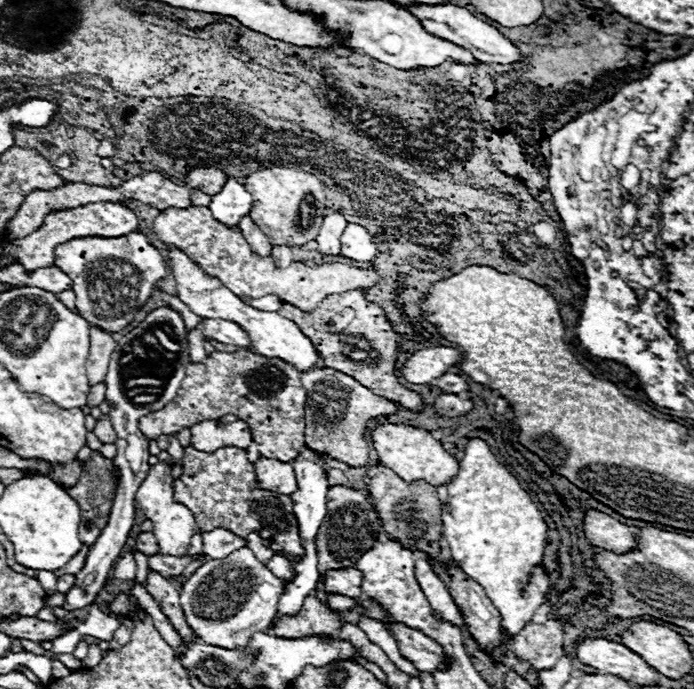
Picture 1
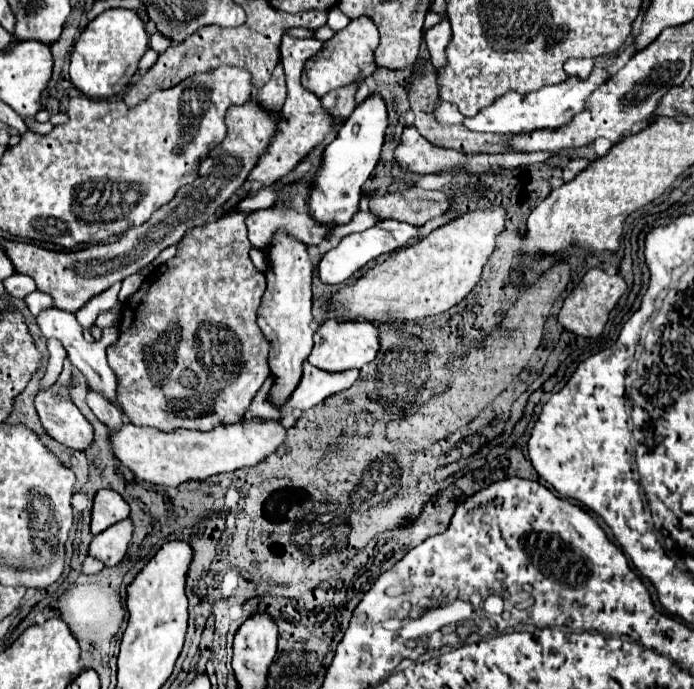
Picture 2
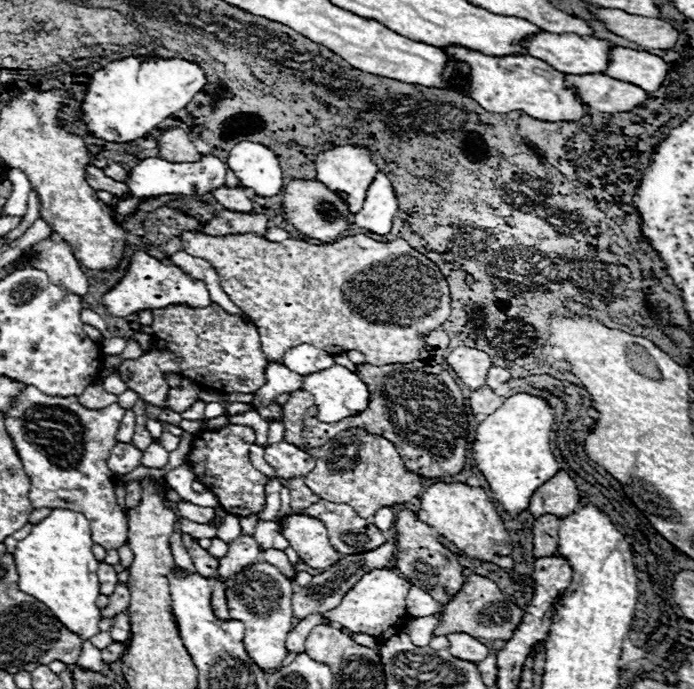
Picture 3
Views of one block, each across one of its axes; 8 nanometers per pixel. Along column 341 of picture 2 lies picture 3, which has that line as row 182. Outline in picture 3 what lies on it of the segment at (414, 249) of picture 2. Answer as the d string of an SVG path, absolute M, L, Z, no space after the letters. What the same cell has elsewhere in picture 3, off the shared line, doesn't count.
M292 180L284 188L282 208L286 220L300 230L302 234L310 238L318 238L322 242L334 242L342 236L344 230L348 230L348 204L336 194L330 192L330 188L318 180Z

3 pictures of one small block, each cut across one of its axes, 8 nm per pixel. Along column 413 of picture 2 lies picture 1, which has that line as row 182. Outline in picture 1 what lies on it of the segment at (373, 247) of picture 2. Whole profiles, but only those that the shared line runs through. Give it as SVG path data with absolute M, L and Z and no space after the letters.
M228 178L224 188L212 196L208 208L214 212L216 220L222 220L222 224L238 226L240 218L252 208L252 194L238 178Z

